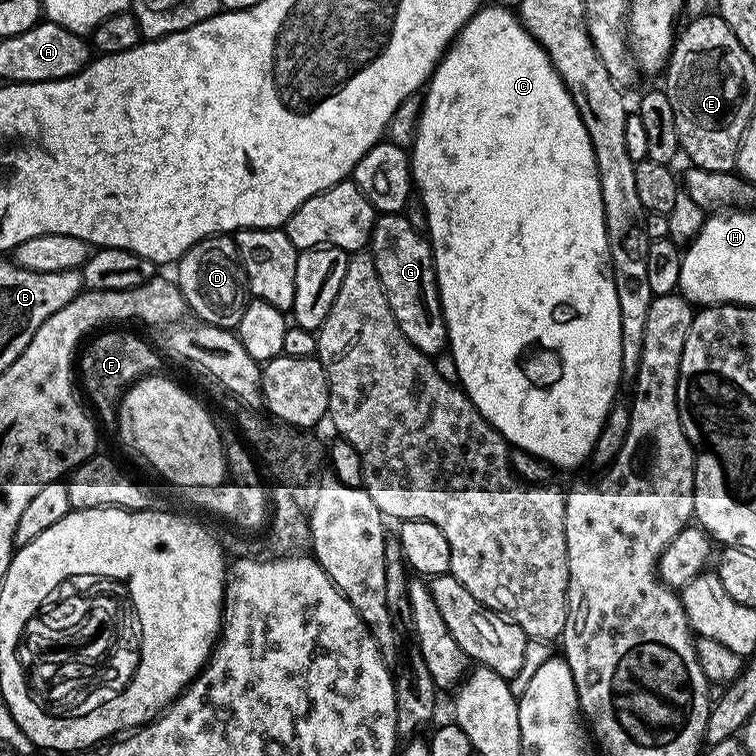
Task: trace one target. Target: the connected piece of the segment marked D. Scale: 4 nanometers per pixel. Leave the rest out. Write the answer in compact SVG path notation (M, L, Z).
M231 235L207 236L202 242L190 246L186 254L175 261L174 279L182 290L185 305L197 321L212 324L215 328L236 330L244 313L244 305L250 299L244 278L240 251Z

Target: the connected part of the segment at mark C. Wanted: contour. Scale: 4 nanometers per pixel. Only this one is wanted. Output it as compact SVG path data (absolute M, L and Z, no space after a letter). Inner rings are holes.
M482 6L452 39L452 45L444 51L423 89L410 159L412 183L428 215L426 235L432 245L442 314L446 318L448 348L454 358L454 366L458 366L459 387L471 398L477 410L504 435L509 445L521 448L549 466L578 467L591 457L602 422L606 422L610 406L618 400L616 391L622 385L622 322L618 314L612 265L608 259L602 186L598 182L598 166L594 162L590 134L586 134L578 106L574 106L574 98L570 98L546 50L542 50L539 42L524 29L513 9Z

